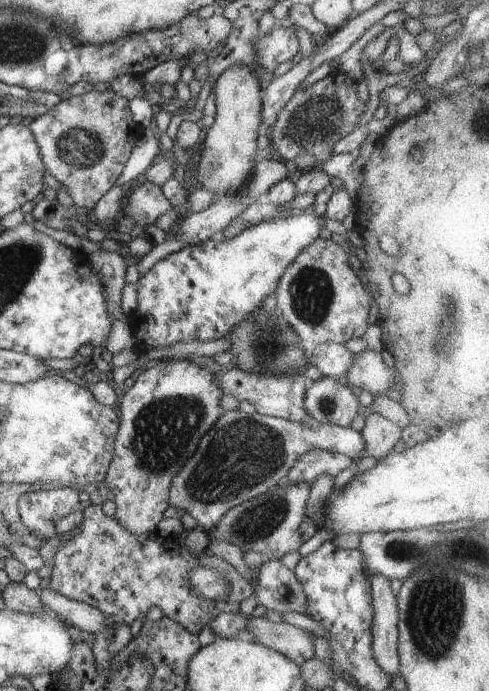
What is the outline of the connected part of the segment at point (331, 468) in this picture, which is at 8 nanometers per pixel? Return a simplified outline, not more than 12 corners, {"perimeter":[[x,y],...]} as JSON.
{"perimeter":[[324,449],[303,454],[286,483],[332,478],[352,464],[345,454]]}

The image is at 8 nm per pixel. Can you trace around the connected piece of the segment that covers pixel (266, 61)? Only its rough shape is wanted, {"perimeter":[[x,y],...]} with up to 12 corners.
{"perimeter":[[293,28],[259,34],[260,66],[271,72],[298,54]]}

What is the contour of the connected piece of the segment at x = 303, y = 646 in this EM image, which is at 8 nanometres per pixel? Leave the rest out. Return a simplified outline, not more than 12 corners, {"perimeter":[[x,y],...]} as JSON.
{"perimeter":[[250,618],[246,632],[298,666],[315,656],[308,631]]}

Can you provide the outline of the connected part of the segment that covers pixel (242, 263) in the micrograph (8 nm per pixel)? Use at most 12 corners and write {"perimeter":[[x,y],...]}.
{"perimeter":[[316,212],[158,261],[129,327],[143,356],[216,340],[320,236]]}

